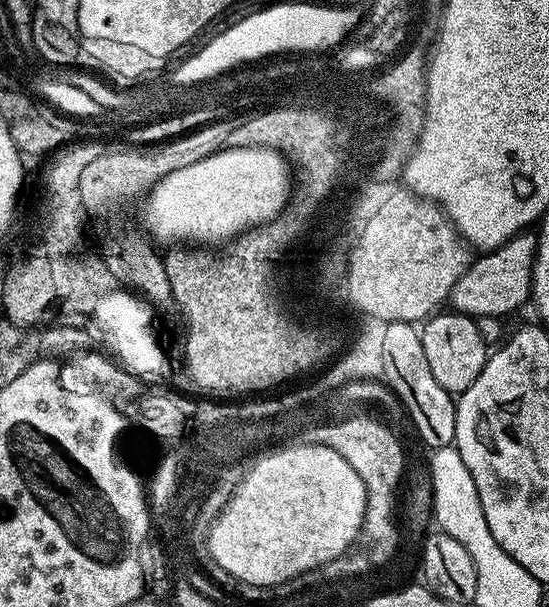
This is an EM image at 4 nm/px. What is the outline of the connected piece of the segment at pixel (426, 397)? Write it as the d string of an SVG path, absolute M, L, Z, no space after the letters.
M388 323L383 359L385 382L389 390L393 393L395 391L399 401L406 406L406 411L410 414L419 437L430 446L430 449L451 446L456 433L456 417L454 416L456 403L450 392L440 385L440 381L432 377L428 357L424 357L421 330L413 323Z

